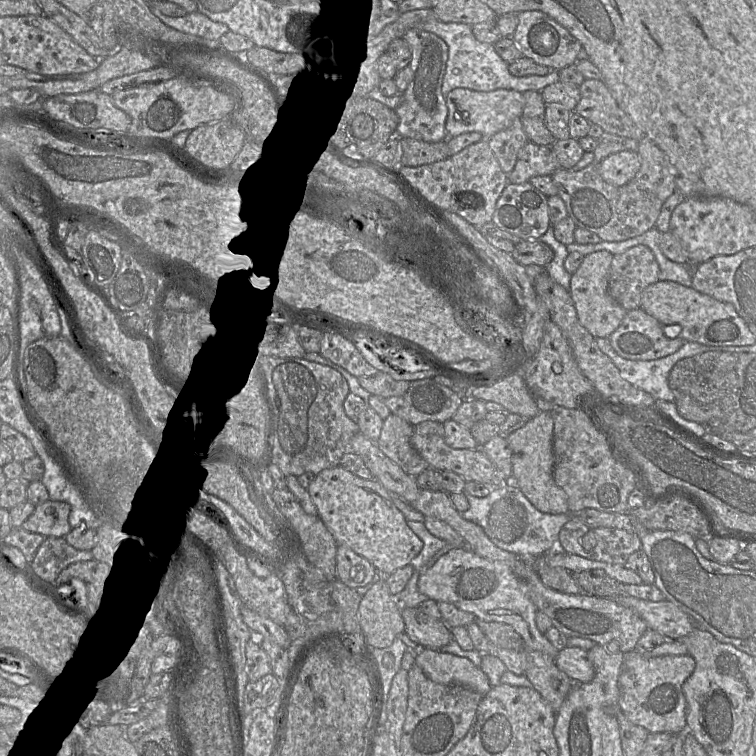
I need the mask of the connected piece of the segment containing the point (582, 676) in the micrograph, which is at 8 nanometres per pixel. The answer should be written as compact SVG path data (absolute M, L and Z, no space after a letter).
M565 647L558 652L554 662L575 684L588 683L594 678L588 652L580 647Z

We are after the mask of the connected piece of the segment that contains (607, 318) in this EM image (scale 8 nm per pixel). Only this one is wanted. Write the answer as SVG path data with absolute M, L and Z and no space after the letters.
M605 250L596 251L583 258L580 267L571 276L570 294L580 323L595 338L609 338L619 327L627 310L616 302L608 292L609 270L613 255Z

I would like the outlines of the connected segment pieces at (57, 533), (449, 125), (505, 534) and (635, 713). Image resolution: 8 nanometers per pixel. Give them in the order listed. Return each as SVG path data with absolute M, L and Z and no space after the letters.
M49 499L36 505L21 527L45 537L65 537L72 529L68 521L70 511L69 503Z
M455 88L445 96L447 119L445 130L448 137L467 132L480 132L484 138L508 128L515 119L521 118L525 106L523 94L516 90L497 89L492 91L474 91Z
M512 482L494 487L486 497L475 497L463 492L469 508L461 516L479 525L499 548L525 559L536 559L554 551L561 527L571 518L570 513L549 514L537 510Z
M639 649L624 654L618 680L618 706L626 718L650 733L684 734L686 729L686 699L683 683L695 669L689 654L645 657Z

